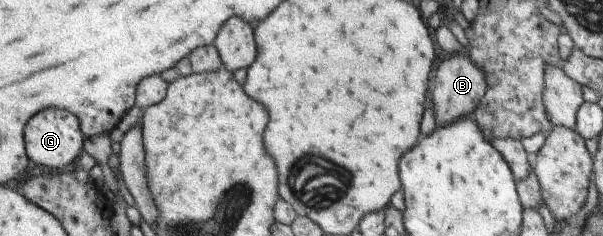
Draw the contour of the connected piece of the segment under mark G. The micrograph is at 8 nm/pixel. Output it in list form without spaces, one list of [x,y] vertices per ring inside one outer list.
[[[48,109],[36,115],[32,123],[28,123],[25,142],[28,146],[28,157],[32,161],[50,169],[62,169],[70,166],[70,163],[74,163],[82,155],[85,138],[79,116],[64,109]]]

